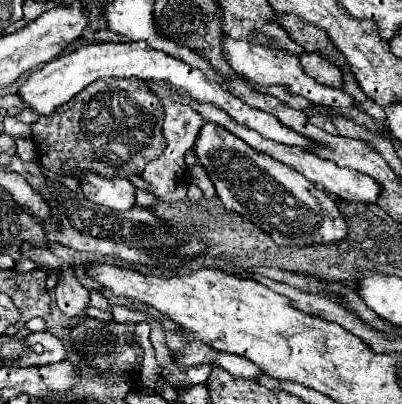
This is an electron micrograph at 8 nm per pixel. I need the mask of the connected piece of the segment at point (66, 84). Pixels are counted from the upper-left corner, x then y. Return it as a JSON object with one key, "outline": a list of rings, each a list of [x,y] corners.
{"outline":[[[131,40],[131,42],[103,42],[103,44],[81,46],[73,52],[69,52],[67,56],[59,56],[59,58],[43,64],[43,68],[35,70],[21,84],[17,94],[39,116],[51,116],[59,106],[67,104],[75,94],[79,94],[91,82],[101,80],[101,78],[139,78],[139,80],[147,80],[147,82],[165,82],[173,90],[185,92],[189,98],[193,98],[201,104],[213,104],[213,106],[225,110],[237,124],[243,124],[243,126],[259,132],[265,138],[277,140],[277,142],[287,144],[287,146],[299,146],[299,148],[305,148],[305,150],[311,150],[317,144],[315,140],[305,138],[305,136],[297,134],[295,130],[279,124],[279,120],[275,120],[275,116],[265,114],[265,112],[245,104],[237,96],[233,96],[223,84],[209,80],[199,68],[191,68],[183,60],[151,48],[143,40],[139,40],[139,42],[135,42],[135,40]]]}

